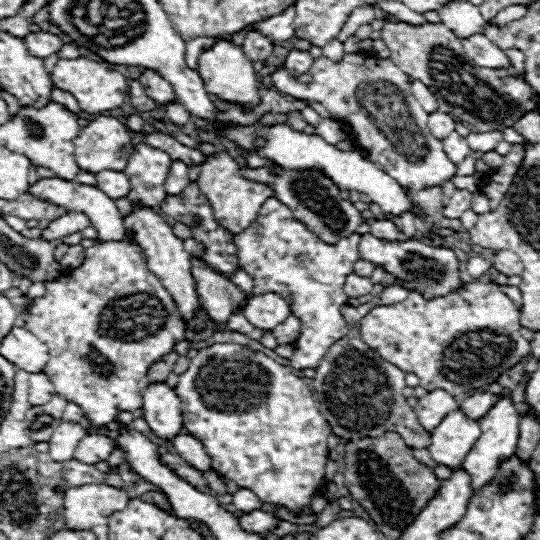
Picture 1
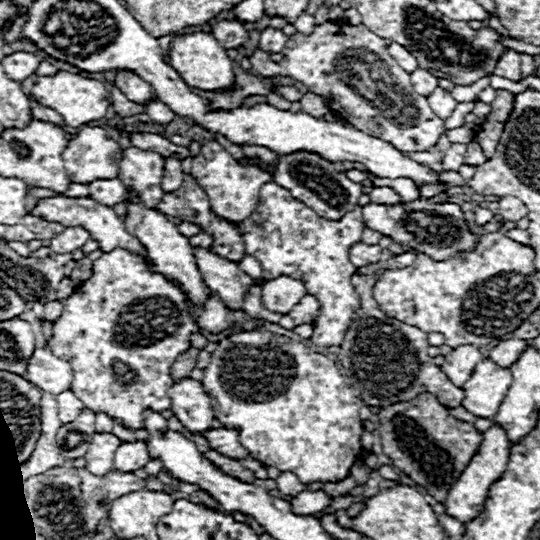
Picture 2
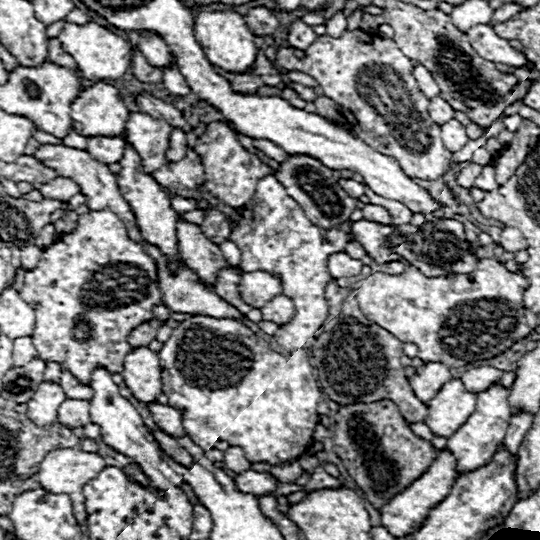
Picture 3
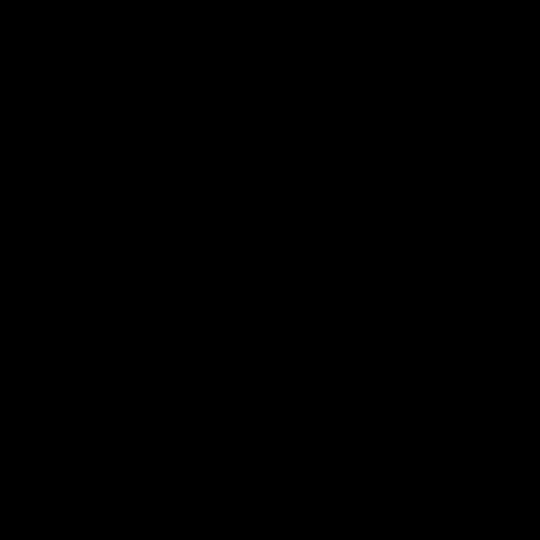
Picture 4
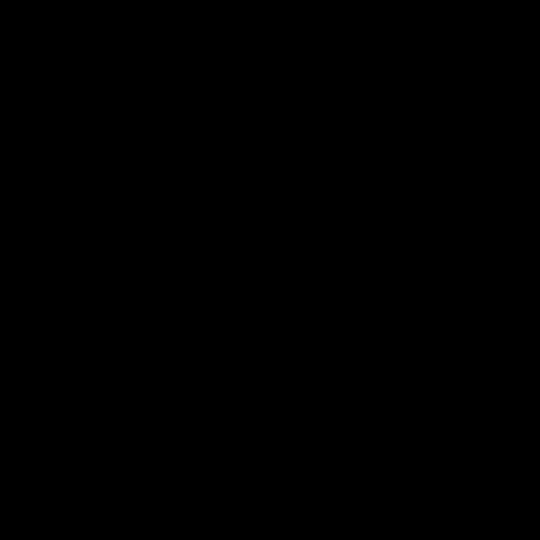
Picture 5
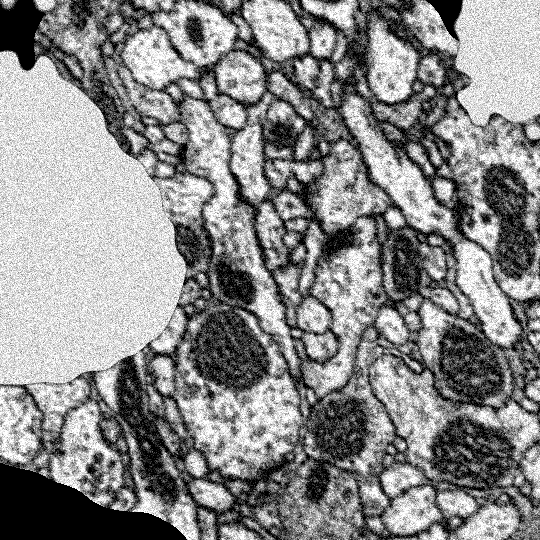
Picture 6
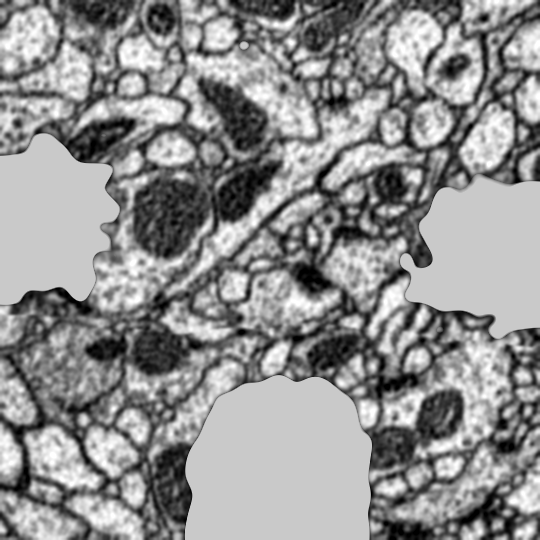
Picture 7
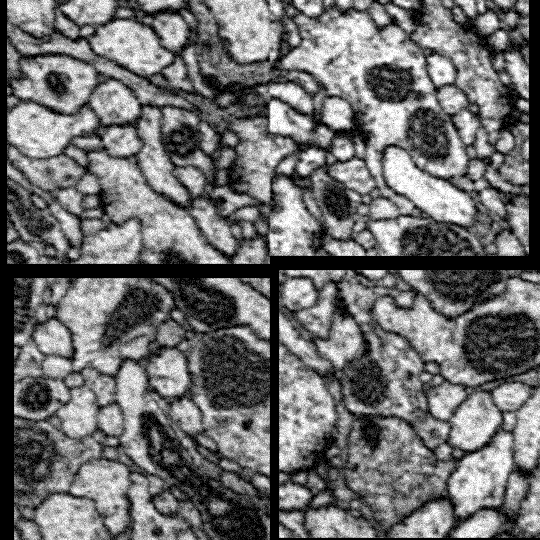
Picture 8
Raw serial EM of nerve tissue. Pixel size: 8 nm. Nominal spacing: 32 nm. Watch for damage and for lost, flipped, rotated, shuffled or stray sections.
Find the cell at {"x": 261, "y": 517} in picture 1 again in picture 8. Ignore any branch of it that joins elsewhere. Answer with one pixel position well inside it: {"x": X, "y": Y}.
{"x": 291, "y": 497}

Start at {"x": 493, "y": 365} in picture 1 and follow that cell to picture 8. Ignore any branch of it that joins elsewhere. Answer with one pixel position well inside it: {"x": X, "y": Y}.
{"x": 504, "y": 338}

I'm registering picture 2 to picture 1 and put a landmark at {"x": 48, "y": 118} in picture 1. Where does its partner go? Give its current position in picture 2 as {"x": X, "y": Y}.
{"x": 35, "y": 138}

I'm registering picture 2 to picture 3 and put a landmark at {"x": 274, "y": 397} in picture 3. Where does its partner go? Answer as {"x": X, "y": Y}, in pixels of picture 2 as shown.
{"x": 313, "y": 413}

